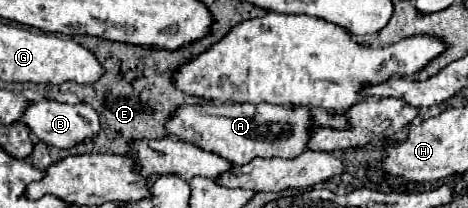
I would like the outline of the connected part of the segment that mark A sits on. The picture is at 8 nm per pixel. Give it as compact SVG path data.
M205 102L205 104L181 104L165 122L169 134L183 142L193 142L195 146L219 154L233 166L243 166L255 156L263 158L295 158L299 156L309 140L309 128L313 124L347 128L347 118L341 112L327 112L321 108L287 108L275 104L233 104L233 102Z

